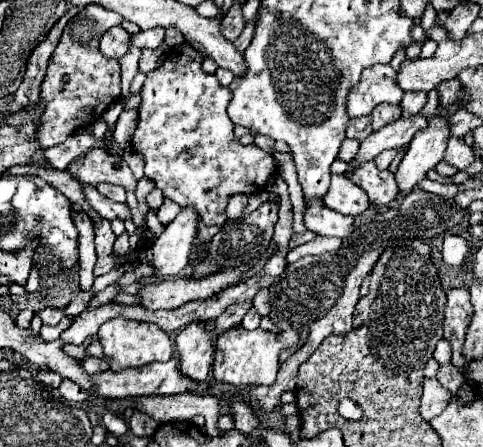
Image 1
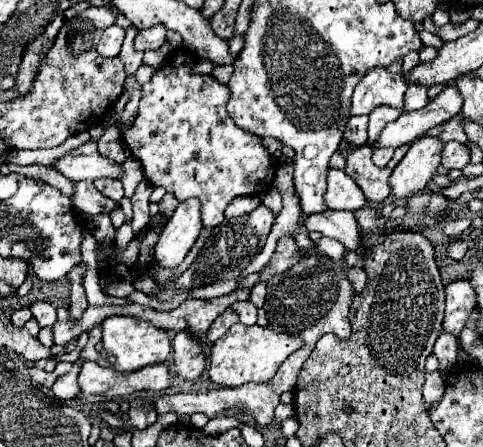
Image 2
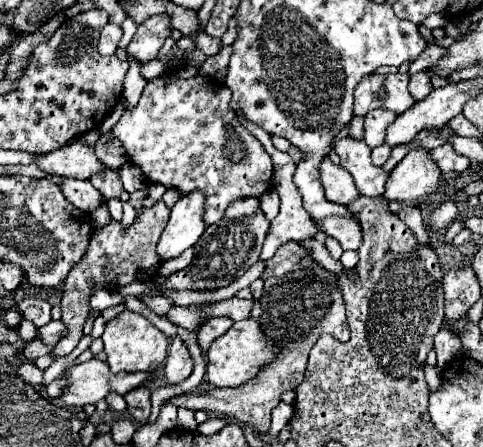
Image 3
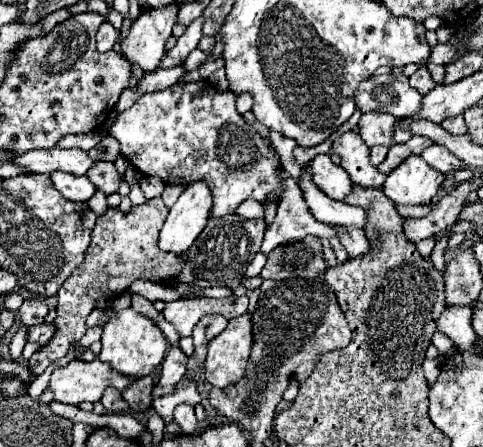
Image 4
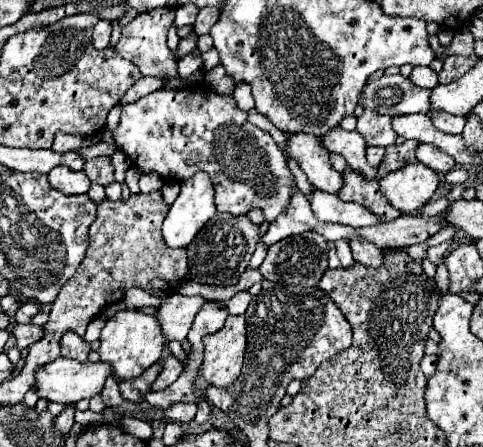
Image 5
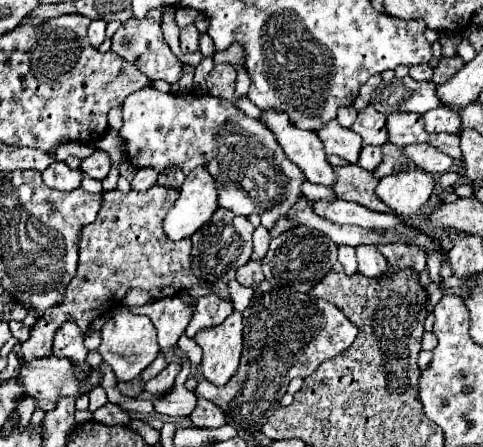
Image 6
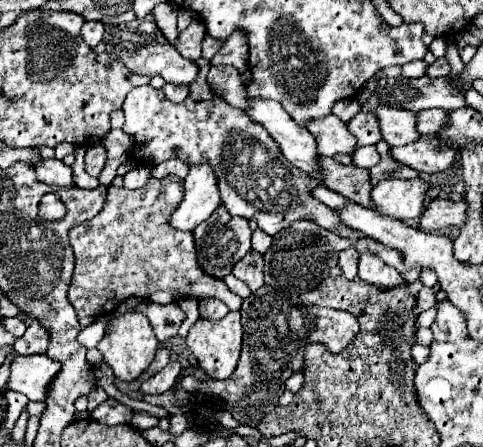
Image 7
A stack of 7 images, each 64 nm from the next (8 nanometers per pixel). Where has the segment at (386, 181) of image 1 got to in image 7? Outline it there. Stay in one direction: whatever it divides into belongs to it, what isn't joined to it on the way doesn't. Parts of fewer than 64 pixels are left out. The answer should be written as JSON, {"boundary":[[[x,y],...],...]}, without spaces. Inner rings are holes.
{"boundary":[[[334,114],[320,120],[312,120],[306,126],[316,138],[318,152],[322,156],[336,156],[336,154],[352,156],[352,152],[356,150],[356,138],[348,132],[346,124]]]}

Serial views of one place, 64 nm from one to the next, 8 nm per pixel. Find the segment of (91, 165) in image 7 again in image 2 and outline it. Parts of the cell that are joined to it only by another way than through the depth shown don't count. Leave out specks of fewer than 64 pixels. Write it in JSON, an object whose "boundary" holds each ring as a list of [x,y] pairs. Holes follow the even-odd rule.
{"boundary":[[[100,178],[94,182],[96,190],[102,192],[104,196],[112,198],[114,202],[120,202],[124,198],[124,188],[122,188],[122,182],[120,180],[110,180],[110,178]]]}

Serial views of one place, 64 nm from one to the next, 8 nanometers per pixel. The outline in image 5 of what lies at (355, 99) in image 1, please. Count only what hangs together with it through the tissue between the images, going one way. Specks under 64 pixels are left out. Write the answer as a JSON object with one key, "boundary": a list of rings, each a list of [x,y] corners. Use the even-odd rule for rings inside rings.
{"boundary":[[[382,76],[362,88],[360,106],[388,116],[426,114],[430,108],[430,90],[414,86],[404,76]]]}

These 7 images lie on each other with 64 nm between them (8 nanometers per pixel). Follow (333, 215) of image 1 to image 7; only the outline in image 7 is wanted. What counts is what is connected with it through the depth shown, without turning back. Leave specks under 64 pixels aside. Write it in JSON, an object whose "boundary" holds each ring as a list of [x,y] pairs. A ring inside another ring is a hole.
{"boundary":[[[362,252],[360,254],[360,272],[358,276],[374,286],[382,286],[382,288],[392,288],[404,282],[404,278],[390,268],[388,264],[384,264],[376,254],[370,252]]]}

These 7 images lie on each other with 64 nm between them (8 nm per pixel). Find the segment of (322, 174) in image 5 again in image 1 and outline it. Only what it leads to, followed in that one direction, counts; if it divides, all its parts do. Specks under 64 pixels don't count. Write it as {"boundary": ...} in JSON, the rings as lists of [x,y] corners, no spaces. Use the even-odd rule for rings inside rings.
{"boundary":[[[344,174],[332,176],[330,190],[324,196],[324,204],[346,216],[360,216],[370,206],[366,192],[352,180],[346,180]]]}

